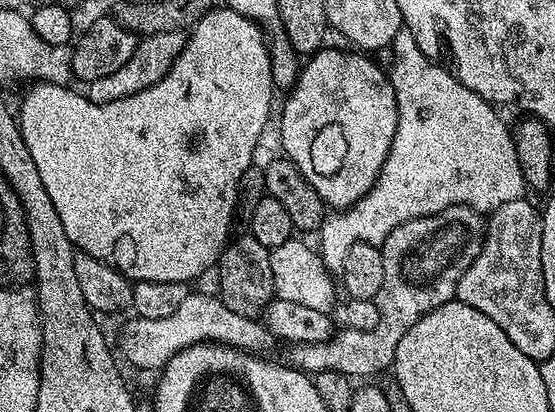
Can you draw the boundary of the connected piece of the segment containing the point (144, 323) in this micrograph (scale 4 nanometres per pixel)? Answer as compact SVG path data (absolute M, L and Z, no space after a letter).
M190 294L185 298L184 302L177 307L176 312L168 316L168 318L131 318L122 328L122 352L126 355L126 360L130 364L135 364L138 368L143 368L146 372L157 373L166 367L166 363L174 356L175 351L184 350L193 344L204 344L207 342L217 342L220 344L228 344L231 348L241 348L249 350L255 354L270 354L276 346L276 339L269 330L261 323L255 322L249 316L241 316L232 310L228 310L228 306L223 304L217 295L196 296Z

